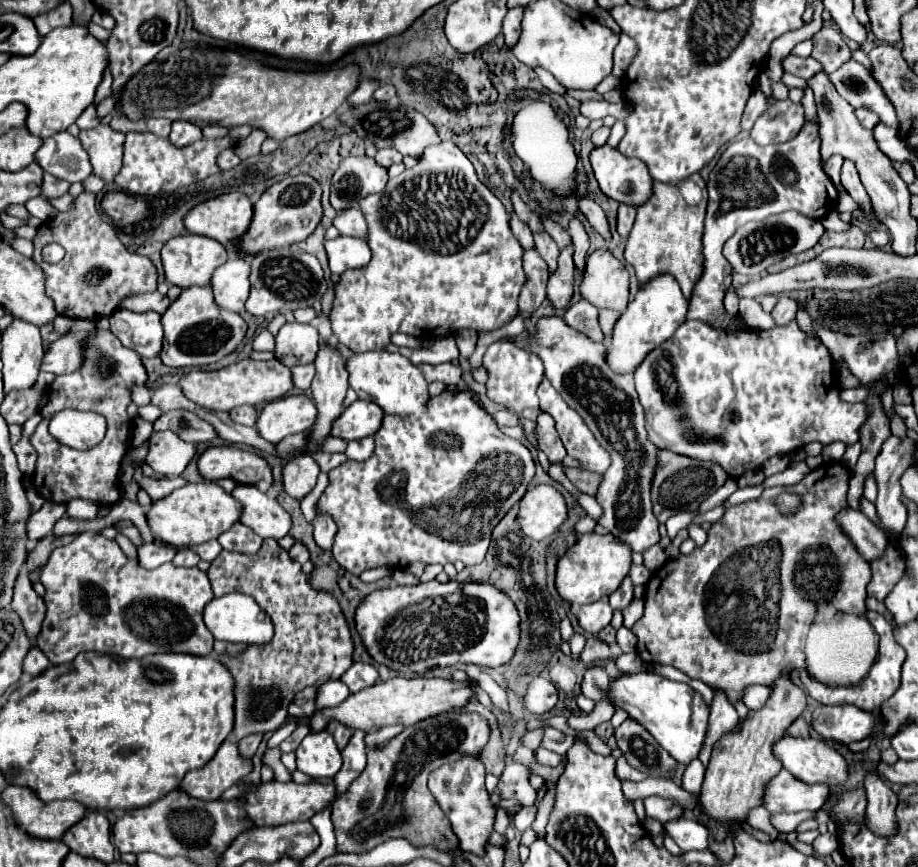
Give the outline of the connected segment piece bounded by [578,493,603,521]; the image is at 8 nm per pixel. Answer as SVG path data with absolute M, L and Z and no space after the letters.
M582 493L578 497L578 503L586 511L587 515L591 516L595 521L600 518L603 511L595 497Z

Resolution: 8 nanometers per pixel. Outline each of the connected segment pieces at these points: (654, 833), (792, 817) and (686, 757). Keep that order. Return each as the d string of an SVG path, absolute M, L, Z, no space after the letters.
M645 816L645 828L649 830L649 834L651 834L651 838L653 838L653 842L655 842L655 846L663 846L663 826L661 826L661 822L657 822L657 820L651 820L649 816Z
M797 812L797 814L771 814L771 824L786 834L789 844L797 840L799 822L813 818L813 812Z
M655 672L625 674L609 684L609 698L617 708L623 708L631 718L639 720L659 742L659 746L671 754L675 762L687 766L691 760L699 756L707 736L709 706L687 684L673 682Z

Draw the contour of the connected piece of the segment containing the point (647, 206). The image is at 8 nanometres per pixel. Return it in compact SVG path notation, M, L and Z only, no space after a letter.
M693 174L677 184L653 180L653 196L637 206L637 220L627 238L625 260L635 268L639 284L669 272L689 298L693 282L701 272L701 232L707 206L707 186L701 174Z

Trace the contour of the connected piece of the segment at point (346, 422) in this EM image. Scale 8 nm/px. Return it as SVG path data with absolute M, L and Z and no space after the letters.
M369 400L353 402L331 426L331 436L343 440L361 440L373 436L383 420L383 410Z

